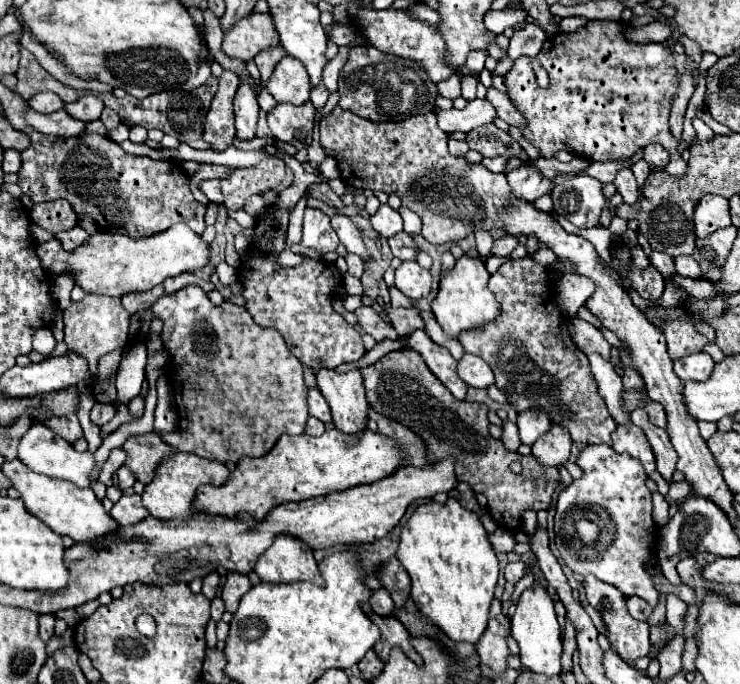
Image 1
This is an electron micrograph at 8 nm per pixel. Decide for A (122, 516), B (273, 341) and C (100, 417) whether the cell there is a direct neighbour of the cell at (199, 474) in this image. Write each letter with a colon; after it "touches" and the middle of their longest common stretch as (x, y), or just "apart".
A: touches (144, 505)
B: touches (199, 456)
C: apart

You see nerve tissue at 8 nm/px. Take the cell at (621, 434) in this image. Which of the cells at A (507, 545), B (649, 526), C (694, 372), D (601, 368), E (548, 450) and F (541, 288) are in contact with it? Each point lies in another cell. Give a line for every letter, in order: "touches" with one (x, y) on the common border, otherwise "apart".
A: apart
B: touches (632, 457)
C: apart
D: touches (624, 424)
E: apart
F: touches (611, 433)

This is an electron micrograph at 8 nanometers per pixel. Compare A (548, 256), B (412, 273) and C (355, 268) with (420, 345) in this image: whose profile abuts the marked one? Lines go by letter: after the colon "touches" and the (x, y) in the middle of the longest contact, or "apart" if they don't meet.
A: apart
B: apart
C: apart

